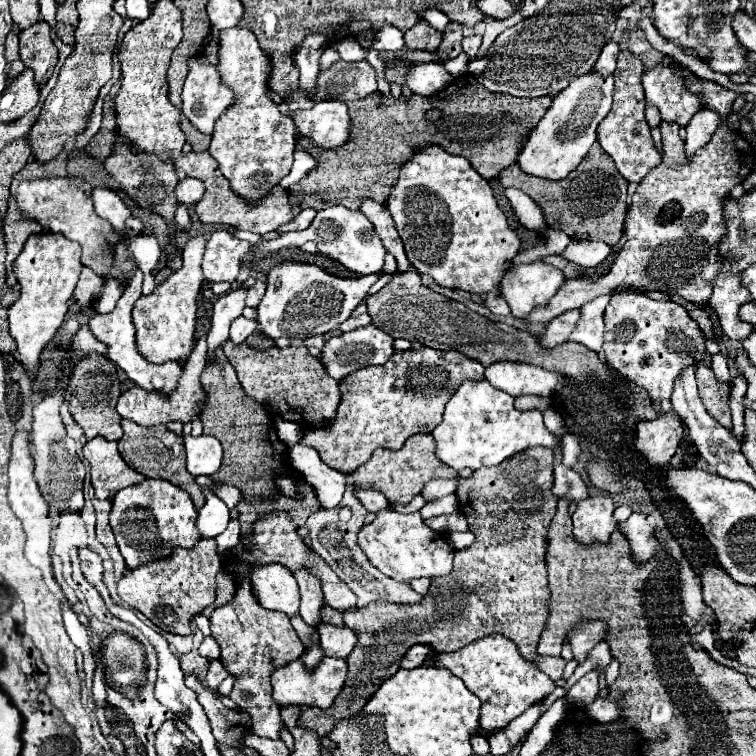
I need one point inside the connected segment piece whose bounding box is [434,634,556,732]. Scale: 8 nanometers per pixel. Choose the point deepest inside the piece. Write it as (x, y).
(491, 668)

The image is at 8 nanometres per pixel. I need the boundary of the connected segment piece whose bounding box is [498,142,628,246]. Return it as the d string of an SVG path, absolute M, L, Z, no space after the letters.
M596 142L588 156L580 162L580 166L566 180L552 182L528 176L518 168L518 164L510 164L498 176L504 188L512 186L526 192L544 214L544 220L550 228L566 232L574 240L602 240L608 246L614 246L622 238L622 226L626 216L626 180L616 170L612 158L600 148Z

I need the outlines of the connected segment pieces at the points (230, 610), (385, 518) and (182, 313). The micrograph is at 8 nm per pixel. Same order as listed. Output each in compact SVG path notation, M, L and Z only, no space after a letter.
M244 580L238 584L232 602L214 610L210 618L212 638L220 646L220 660L224 662L228 674L236 676L236 684L228 698L234 700L240 710L250 714L254 734L278 740L280 728L284 728L284 724L280 718L280 706L272 700L270 676L276 668L298 660L304 652L304 644L294 632L288 616L282 612L264 610L260 604L256 604L252 590L244 588L244 584L250 582Z
M356 486L356 496L362 502L362 506L370 512L376 512L376 520L368 526L362 526L358 532L358 546L366 554L366 558L388 578L398 582L410 582L414 578L434 578L434 576L446 576L452 570L454 550L448 546L446 538L438 532L432 532L420 514L398 514L390 510L390 504L386 502L384 494L372 488Z
M194 236L182 250L182 268L170 278L160 282L152 294L140 296L132 308L132 320L136 326L138 352L152 364L164 364L168 360L188 358L194 350L194 326L196 326L196 296L202 286L202 254L206 238Z

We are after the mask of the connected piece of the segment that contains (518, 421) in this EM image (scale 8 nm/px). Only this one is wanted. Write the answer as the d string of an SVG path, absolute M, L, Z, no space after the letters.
M466 380L446 402L444 420L432 430L432 436L436 440L436 458L454 470L462 470L462 468L478 470L482 466L498 466L502 460L526 448L534 448L534 446L554 448L560 438L564 444L564 458L562 456L554 456L554 458L556 462L562 460L568 468L572 468L580 456L578 438L564 432L564 420L556 410L548 408L542 414L538 410L518 412L514 408L514 398L508 396L504 390L494 388L488 380L482 382Z

